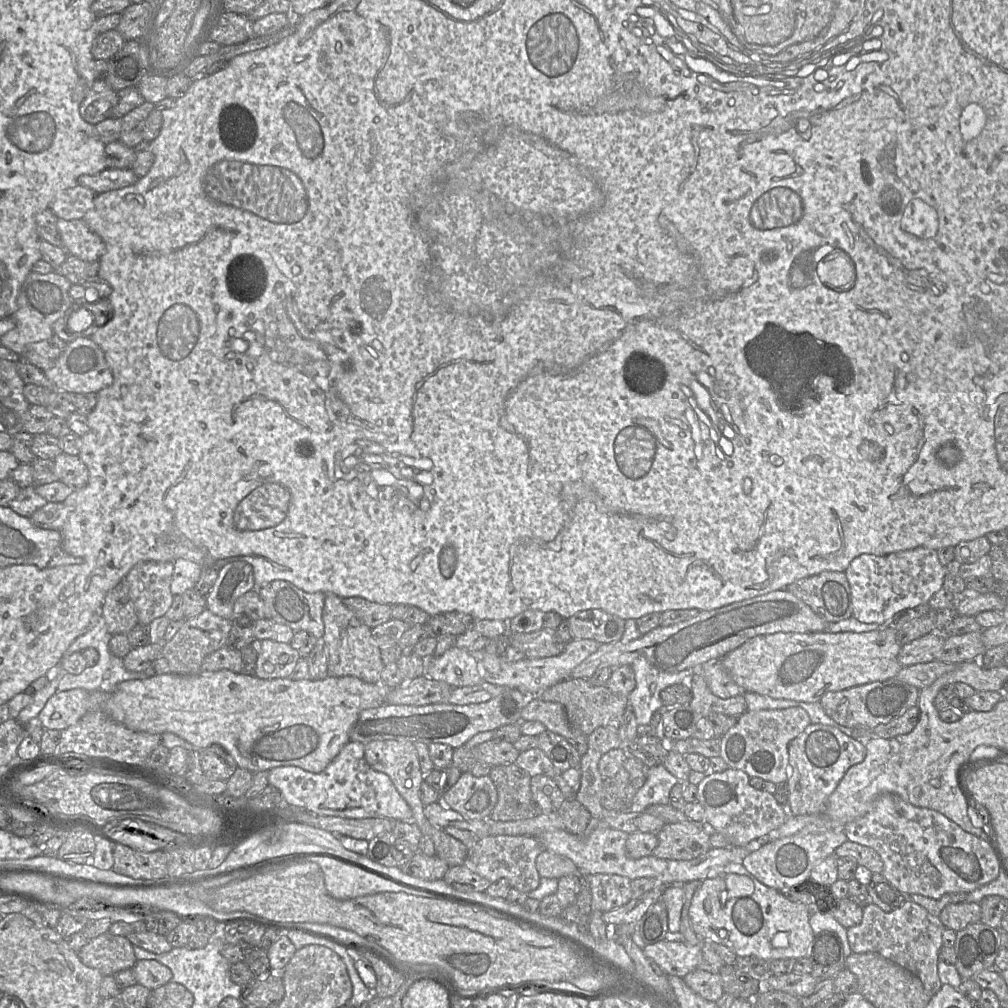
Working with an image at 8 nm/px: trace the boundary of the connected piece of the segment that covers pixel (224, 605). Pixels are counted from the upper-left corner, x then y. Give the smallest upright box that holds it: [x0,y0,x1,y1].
[205,560,254,620]

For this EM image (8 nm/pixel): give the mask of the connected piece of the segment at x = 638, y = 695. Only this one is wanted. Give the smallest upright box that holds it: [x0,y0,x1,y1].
[628,657,694,725]

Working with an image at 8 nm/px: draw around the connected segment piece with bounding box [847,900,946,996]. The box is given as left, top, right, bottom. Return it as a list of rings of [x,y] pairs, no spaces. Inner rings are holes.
[[[911,900],[904,901],[892,912],[884,912],[871,903],[863,908],[861,922],[847,929],[847,937],[853,953],[873,952],[881,955],[917,976],[926,992],[933,996],[942,986],[938,976],[938,960],[945,928],[939,917],[931,915]]]

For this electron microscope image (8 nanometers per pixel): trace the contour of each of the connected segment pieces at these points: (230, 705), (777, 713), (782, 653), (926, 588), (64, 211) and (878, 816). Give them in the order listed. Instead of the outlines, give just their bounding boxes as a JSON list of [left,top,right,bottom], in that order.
[[38,669,389,774],[719,707,809,784],[720,626,903,702],[844,547,947,625],[49,185,96,219],[843,794,1000,899]]

